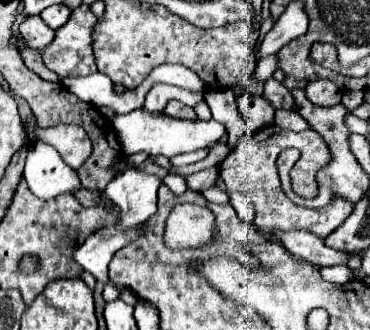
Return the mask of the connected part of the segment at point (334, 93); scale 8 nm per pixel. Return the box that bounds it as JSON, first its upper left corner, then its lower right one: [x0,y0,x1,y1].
[305,80,343,106]

